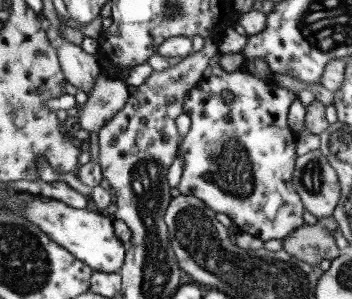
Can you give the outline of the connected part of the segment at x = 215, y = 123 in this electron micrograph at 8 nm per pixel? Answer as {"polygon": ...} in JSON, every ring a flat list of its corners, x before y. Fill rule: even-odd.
{"polygon":[[217,62,211,63,204,70,202,79,188,91,184,99,184,114,190,116,192,126,181,140,177,152,177,158,182,156,184,161,184,173,177,186,180,193,202,199,218,215,226,214,238,231,250,233,263,242,272,239,284,241,294,229,302,227,305,224,302,218,305,207,292,183,296,159,299,157,296,154,298,133,287,123,289,108,296,97,296,94,272,80,263,80,239,69,227,72],[224,91,234,95,231,106,224,103],[228,113,232,119,224,121]]}

